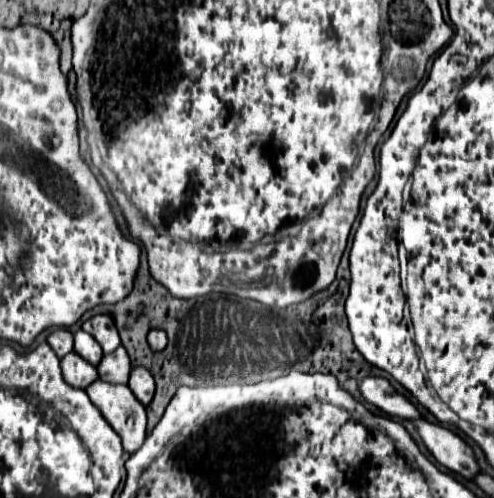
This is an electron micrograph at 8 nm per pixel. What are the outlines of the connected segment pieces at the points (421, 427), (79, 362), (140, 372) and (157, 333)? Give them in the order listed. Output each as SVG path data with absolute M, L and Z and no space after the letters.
M416 418L410 422L418 430L422 442L426 444L426 448L430 450L438 464L446 466L450 472L460 474L468 480L472 480L474 474L478 474L474 452L460 436L438 424L430 424L424 418Z
M70 352L62 358L62 374L64 374L64 380L76 388L86 388L90 382L98 378L96 366L86 362L76 352Z
M134 366L132 372L130 372L130 380L128 380L128 386L130 390L134 392L134 396L144 404L148 406L148 402L154 398L154 378L150 374L148 368L144 366Z
M150 330L150 332L148 332L148 344L150 344L154 350L164 350L166 344L168 344L166 332L164 332L164 330Z

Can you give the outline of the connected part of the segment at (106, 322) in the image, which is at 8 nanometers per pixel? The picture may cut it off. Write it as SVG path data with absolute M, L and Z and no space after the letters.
M96 314L90 320L86 320L82 324L82 330L86 330L88 334L92 334L98 344L102 346L104 354L114 352L120 346L120 338L118 338L118 330L114 326L114 320L108 314Z

